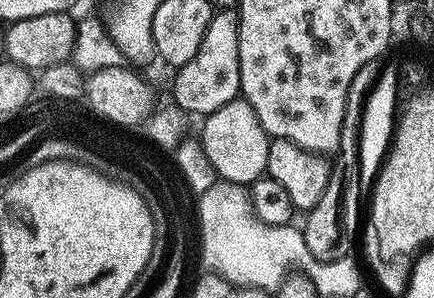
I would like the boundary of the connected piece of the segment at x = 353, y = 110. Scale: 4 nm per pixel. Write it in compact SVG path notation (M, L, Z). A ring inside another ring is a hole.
M366 65L358 69L358 74L350 85L350 93L346 97L340 147L334 152L334 158L331 160L328 184L322 193L322 201L318 201L318 205L314 205L314 209L307 212L305 219L308 220L302 223L304 240L310 253L322 263L332 263L336 259L351 256L352 246L356 243L356 230L360 227L360 119L363 117L364 102L369 94L364 83L369 83L372 88L376 84L372 77L372 67Z

